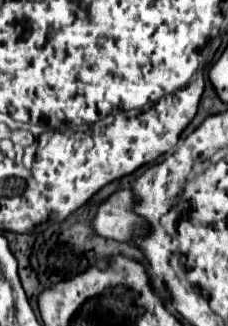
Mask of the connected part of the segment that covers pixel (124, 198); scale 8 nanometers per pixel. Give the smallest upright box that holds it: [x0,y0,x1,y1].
[91,190,143,242]

